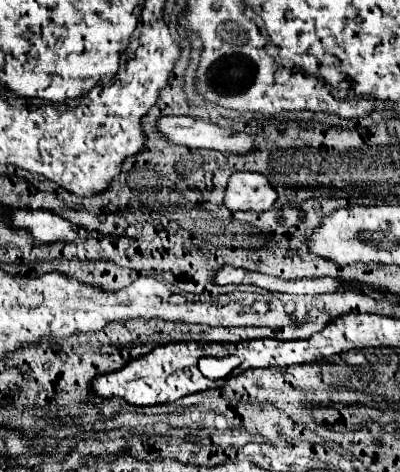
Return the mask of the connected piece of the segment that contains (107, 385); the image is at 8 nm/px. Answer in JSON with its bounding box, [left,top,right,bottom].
[92,341,214,405]

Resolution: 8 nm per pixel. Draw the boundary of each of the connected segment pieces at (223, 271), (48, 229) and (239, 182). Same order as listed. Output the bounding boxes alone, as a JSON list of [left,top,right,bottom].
[[212,265,246,285],[10,209,88,245],[224,171,278,211]]

